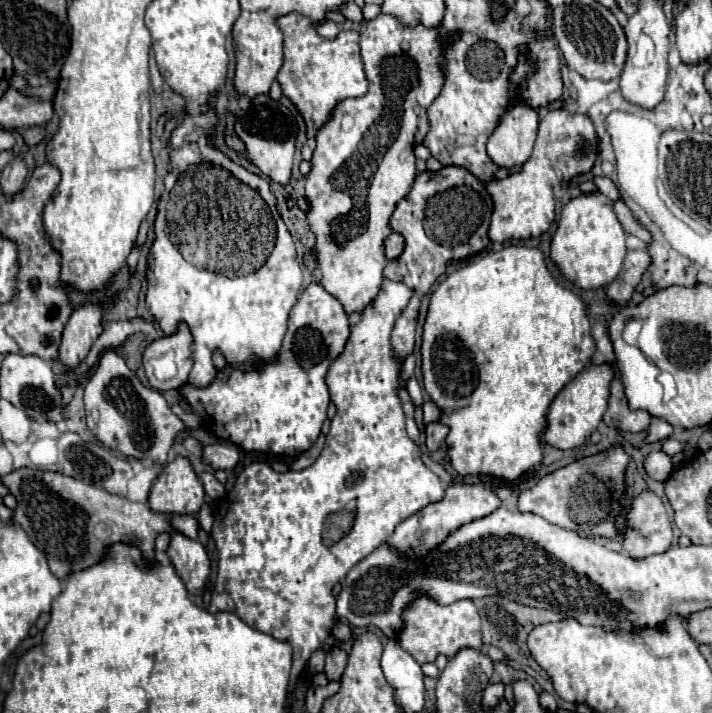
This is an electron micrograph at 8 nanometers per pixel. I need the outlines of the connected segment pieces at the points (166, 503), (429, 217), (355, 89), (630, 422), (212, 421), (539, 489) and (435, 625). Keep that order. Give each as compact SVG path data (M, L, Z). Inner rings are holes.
M185 458L165 464L149 494L149 508L163 514L197 514L203 502L203 484Z
M445 166L439 172L423 172L415 178L411 192L397 204L397 206L423 206L423 232L405 232L405 250L403 254L391 262L383 276L389 280L397 280L407 284L413 290L413 298L409 306L403 310L401 318L397 320L391 336L391 344L395 354L405 360L407 354L413 352L415 344L415 328L417 328L417 314L421 306L421 298L429 292L433 282L445 272L449 260L465 260L483 252L489 246L489 222L493 212L493 200L485 188L485 184L475 178L471 172L459 166ZM397 264L407 266L407 274L397 274Z
M291 12L275 18L283 32L283 66L277 72L277 82L283 94L295 104L307 126L307 138L327 122L331 108L353 96L363 96L367 92L367 78L363 72L363 62L359 56L359 32L341 30L333 40L317 34L315 22L303 14Z
M615 374L615 378L611 380L611 388L609 388L611 396L609 396L609 408L603 416L603 422L611 428L617 428L619 432L641 432L649 426L651 416L647 412L631 412L627 406L625 394L623 394L623 384L621 378Z
M311 282L289 314L287 334L279 350L277 364L265 366L261 372L241 372L233 366L217 372L217 378L207 388L185 384L181 396L201 416L203 426L217 438L237 444L243 450L271 452L283 456L299 456L321 434L321 424L327 418L329 392L325 374L329 364L343 352L349 338L349 322L341 302Z
M611 446L607 452L587 456L565 468L543 476L535 486L519 494L519 510L545 518L551 524L573 530L579 536L615 536L613 516L619 512L619 496L623 492L623 476L629 456L621 446Z
M417 596L405 610L403 610L403 628L399 632L399 646L407 650L419 664L433 662L437 654L445 654L453 658L463 648L481 650L483 636L481 636L481 620L479 610L475 608L473 600L457 600L453 604L439 604L429 596Z

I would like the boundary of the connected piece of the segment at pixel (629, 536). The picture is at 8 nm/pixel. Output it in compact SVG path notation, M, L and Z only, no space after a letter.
M651 490L635 496L627 512L627 530L621 538L623 554L645 560L647 556L665 552L671 546L671 540L673 528L661 498Z

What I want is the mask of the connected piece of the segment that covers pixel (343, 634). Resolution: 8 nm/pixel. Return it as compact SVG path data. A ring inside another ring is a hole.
M341 620L335 622L331 634L333 634L335 640L339 640L339 642L347 642L347 640L351 640L351 628L349 628L345 622L341 622Z

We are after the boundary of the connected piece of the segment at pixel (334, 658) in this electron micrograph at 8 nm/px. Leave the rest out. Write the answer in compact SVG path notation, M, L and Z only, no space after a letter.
M331 648L325 660L325 676L327 680L341 680L341 674L347 666L347 654L339 648Z

